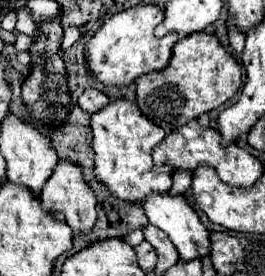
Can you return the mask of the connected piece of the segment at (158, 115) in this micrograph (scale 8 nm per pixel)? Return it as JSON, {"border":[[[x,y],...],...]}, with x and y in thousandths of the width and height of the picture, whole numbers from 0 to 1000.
{"border":[[[725,123],[664,152],[649,174],[649,210],[634,239],[604,261],[543,268],[513,290],[513,377],[558,435],[619,464],[619,478],[657,478],[702,442],[830,391],[868,355],[891,348],[913,312],[906,232],[845,181],[808,123]]]}

